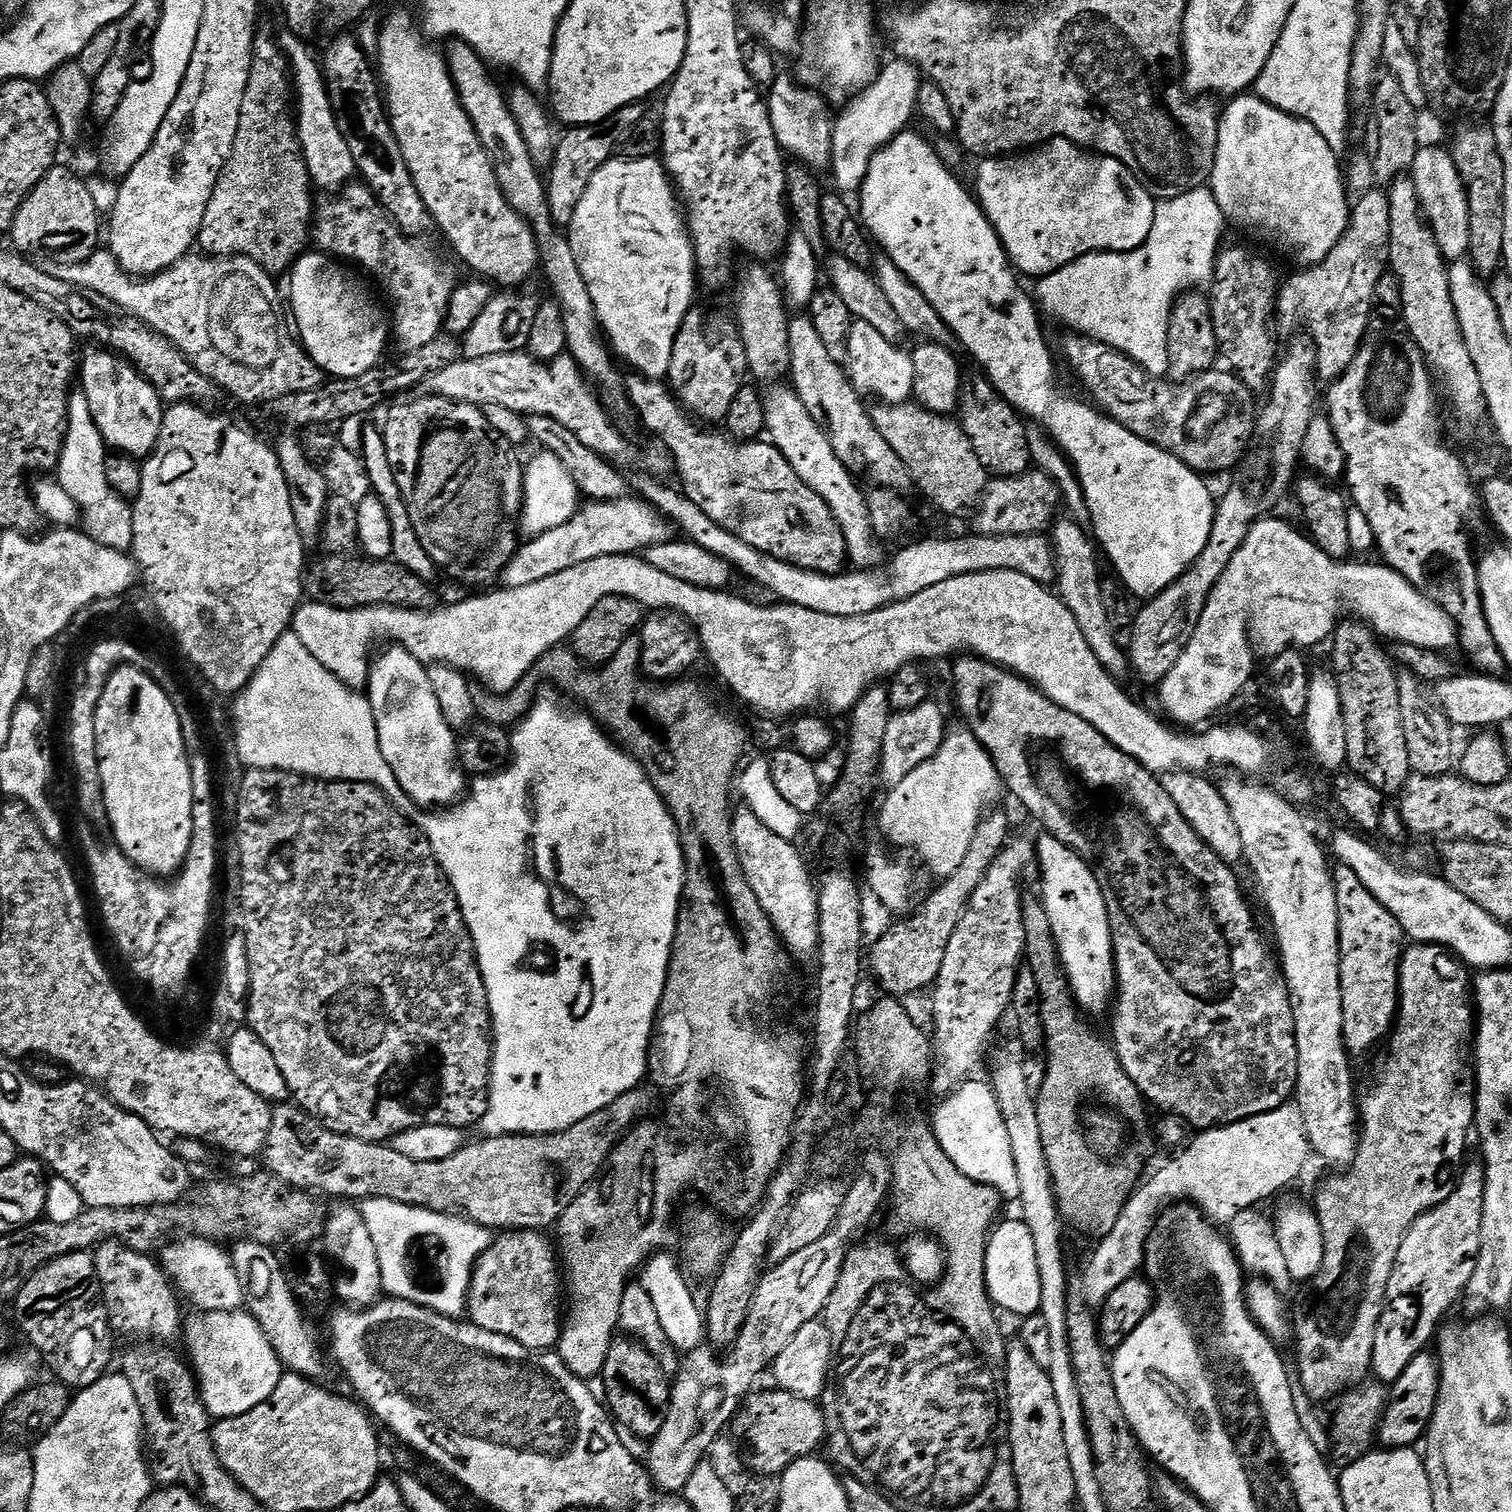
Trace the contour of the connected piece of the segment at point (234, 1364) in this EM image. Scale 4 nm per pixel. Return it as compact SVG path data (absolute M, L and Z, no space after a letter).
M208 1310L200 1315L204 1316L194 1317L189 1324L187 1321L182 1341L188 1347L187 1359L194 1369L204 1409L209 1417L216 1420L225 1420L254 1410L254 1406L266 1402L270 1394L274 1394L281 1376L286 1372L274 1346L251 1311Z

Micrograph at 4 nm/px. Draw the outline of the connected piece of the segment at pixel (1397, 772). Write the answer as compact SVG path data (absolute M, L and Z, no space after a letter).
M1344 618L1331 633L1331 671L1335 673L1345 720L1346 764L1359 779L1385 794L1399 793L1412 772L1407 754L1402 710L1399 709L1398 668L1378 636L1359 618Z

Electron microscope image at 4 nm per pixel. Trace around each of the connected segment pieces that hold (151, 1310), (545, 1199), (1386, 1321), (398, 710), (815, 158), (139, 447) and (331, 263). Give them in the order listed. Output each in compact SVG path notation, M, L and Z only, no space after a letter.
M105 1240L95 1249L96 1273L100 1279L100 1291L109 1321L117 1333L124 1336L153 1336L156 1340L172 1340L181 1335L180 1304L176 1301L177 1289L172 1280L162 1271L161 1265L151 1255L135 1252L123 1240Z
M280 1102L272 1109L272 1129L268 1135L267 1147L276 1149L267 1153L267 1167L273 1176L287 1185L303 1186L308 1190L336 1188L337 1194L344 1196L340 1198L352 1202L393 1200L415 1208L429 1208L444 1216L459 1216L489 1230L515 1230L532 1225L540 1230L548 1230L557 1223L558 1217L566 1211L572 1199L601 1175L606 1164L604 1131L612 1124L610 1113L608 1110L595 1112L561 1132L547 1132L541 1136L521 1134L479 1138L473 1144L465 1143L452 1156L441 1160L415 1161L387 1143L356 1140L353 1136L334 1132L328 1126L316 1128L316 1152L308 1148L308 1156L304 1156L304 1152L299 1152L297 1146L312 1144L312 1122L316 1117L295 1103Z
M1479 1163L1470 1164L1459 1173L1454 1187L1445 1195L1444 1201L1421 1213L1412 1222L1407 1234L1402 1238L1402 1244L1398 1246L1394 1270L1390 1274L1390 1282L1386 1290L1384 1312L1374 1330L1372 1372L1381 1383L1391 1384L1396 1381L1410 1361L1419 1352L1429 1347L1428 1339L1435 1334L1436 1327L1444 1316L1444 1307L1448 1304L1448 1292L1463 1293L1468 1287L1469 1278L1474 1274L1476 1257L1480 1255L1480 1227L1484 1213L1486 1172Z
M400 644L385 648L388 649L377 660L375 657L371 661L366 689L382 758L386 758L398 786L402 786L413 805L424 810L455 805L466 792L457 733L442 718L425 664Z
M784 74L777 75L766 96L770 126L774 126L774 138L793 161L813 170L827 169L832 162L831 142L833 117L828 117L829 103L819 91L805 86Z
M88 346L78 360L78 384L89 403L90 414L98 428L98 433L104 439L105 444L113 453L122 456L131 456L137 462L148 459L156 450L156 443L162 434L162 422L166 411L165 401L161 400L151 384L121 357L99 347Z
M312 250L301 256L290 272L290 312L296 315L294 328L300 331L299 343L323 373L340 376L341 381L373 371L388 340L390 344L389 313L384 313L371 290L348 268L351 267L341 266L333 257Z

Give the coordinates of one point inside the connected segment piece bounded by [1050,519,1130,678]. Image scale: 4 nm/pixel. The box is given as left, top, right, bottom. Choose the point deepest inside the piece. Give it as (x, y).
(1075, 561)

